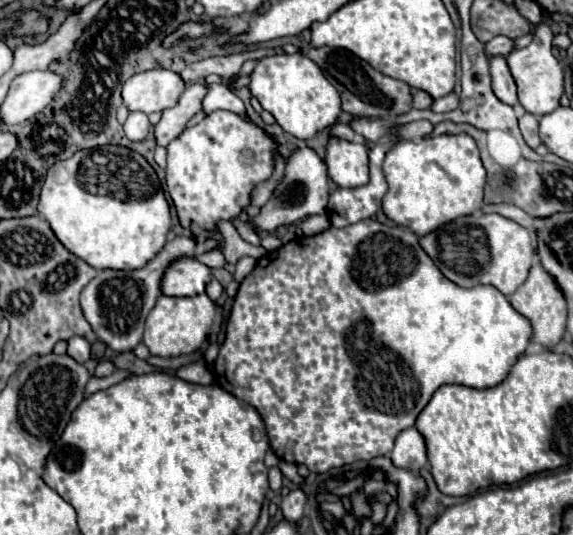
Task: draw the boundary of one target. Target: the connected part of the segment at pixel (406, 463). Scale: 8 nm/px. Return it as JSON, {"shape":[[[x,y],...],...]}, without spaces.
{"shape":[[[407,428],[397,436],[395,448],[391,452],[391,462],[393,466],[409,472],[419,472],[427,464],[425,440],[417,428]]]}

